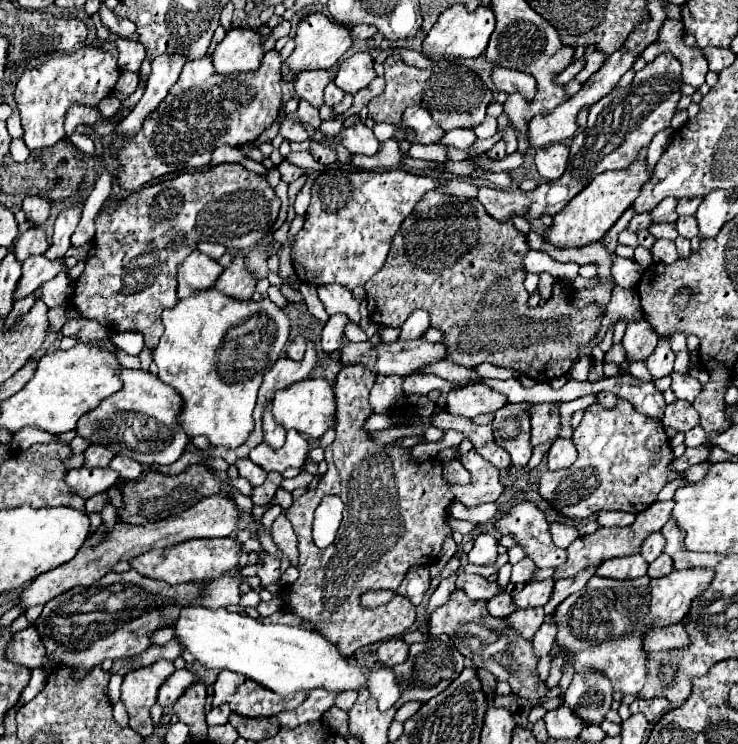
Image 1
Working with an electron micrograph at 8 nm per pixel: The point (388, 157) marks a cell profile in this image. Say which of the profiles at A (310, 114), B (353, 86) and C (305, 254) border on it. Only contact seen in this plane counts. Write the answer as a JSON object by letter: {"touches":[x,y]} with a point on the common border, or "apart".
{"A":"apart","B":"apart","C":{"touches":[379,171]}}

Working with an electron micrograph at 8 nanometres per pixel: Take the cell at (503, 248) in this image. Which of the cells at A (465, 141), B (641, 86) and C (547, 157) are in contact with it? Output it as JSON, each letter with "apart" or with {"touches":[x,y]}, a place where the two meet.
{"A":"apart","B":{"touches":[489,214]},"C":"apart"}

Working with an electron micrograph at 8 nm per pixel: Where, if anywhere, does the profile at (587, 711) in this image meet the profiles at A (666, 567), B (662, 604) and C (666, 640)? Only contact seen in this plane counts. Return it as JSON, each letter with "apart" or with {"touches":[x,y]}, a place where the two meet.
{"A":"apart","B":{"touches":[603,673]},"C":"apart"}

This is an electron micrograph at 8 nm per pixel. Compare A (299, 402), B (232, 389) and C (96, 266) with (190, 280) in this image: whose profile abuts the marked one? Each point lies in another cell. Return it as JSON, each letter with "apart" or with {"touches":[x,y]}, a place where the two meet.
{"A":"apart","B":{"touches":[196,293]},"C":{"touches":[177,272]}}

